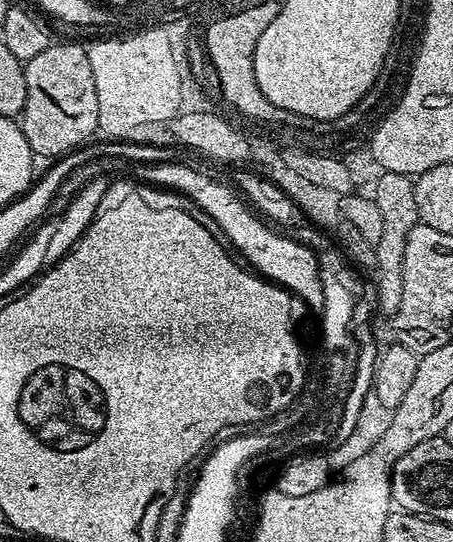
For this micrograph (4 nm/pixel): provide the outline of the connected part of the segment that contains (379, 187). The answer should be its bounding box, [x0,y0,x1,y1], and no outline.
[371,171,419,318]

